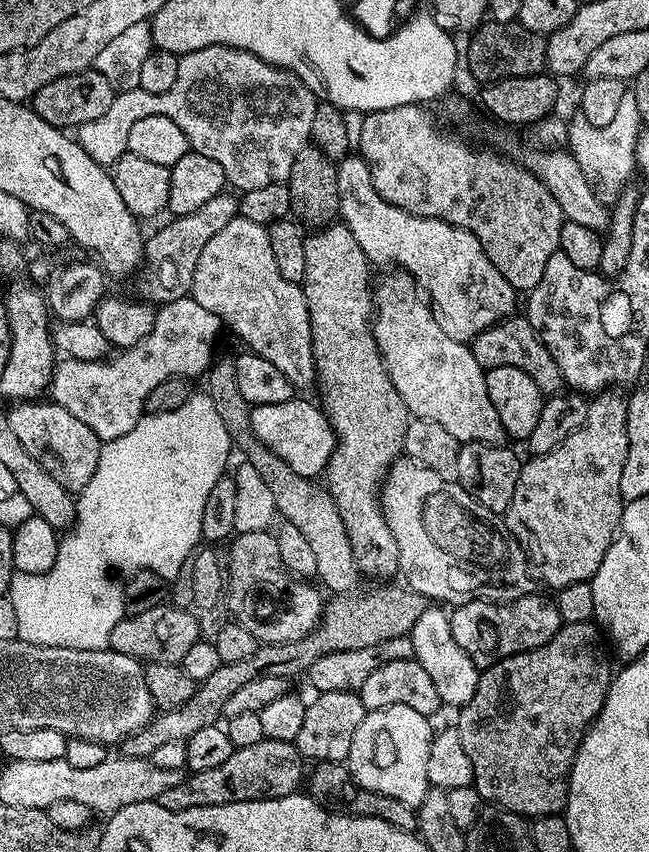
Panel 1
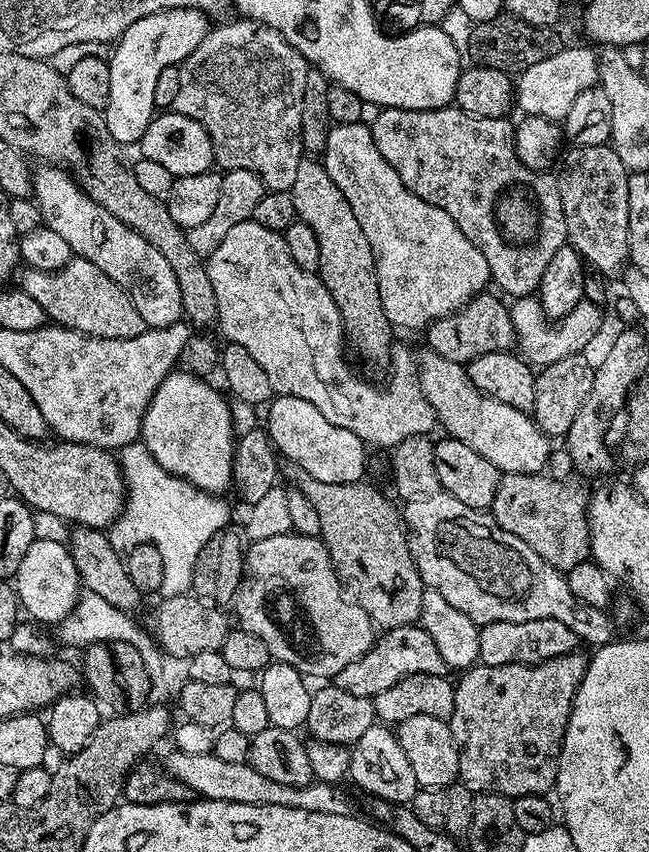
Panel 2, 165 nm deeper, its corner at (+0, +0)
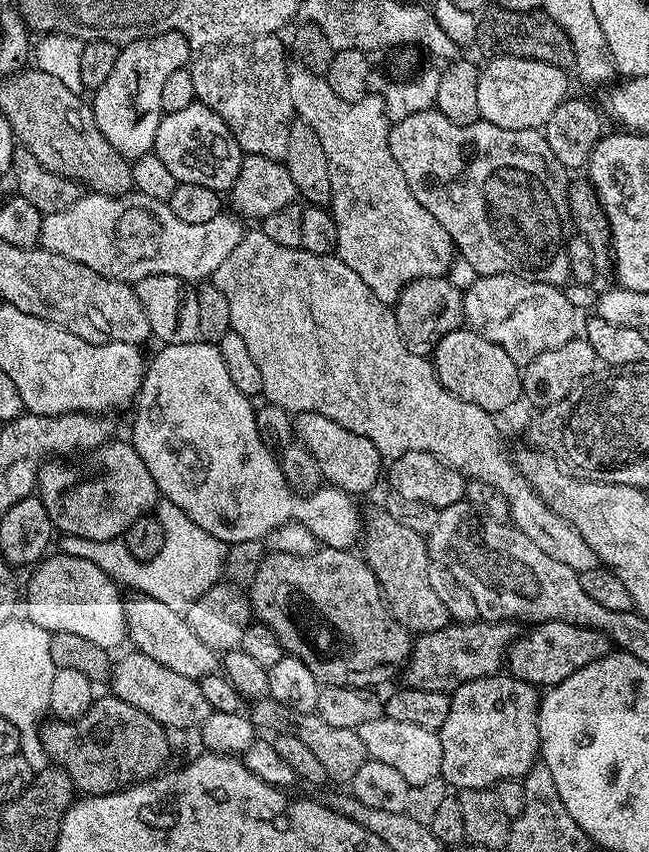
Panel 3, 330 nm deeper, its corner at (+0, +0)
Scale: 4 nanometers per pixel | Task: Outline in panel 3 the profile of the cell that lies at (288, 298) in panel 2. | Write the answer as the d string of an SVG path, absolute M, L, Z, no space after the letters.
M248 230L238 242L238 246L234 246L234 250L230 250L230 254L226 254L226 262L222 262L222 266L218 266L218 270L214 274L214 283L218 286L218 290L222 290L222 294L226 294L226 303L230 306L232 331L242 334L242 342L246 342L246 347L250 349L254 363L262 373L262 396L267 403L282 406L282 410L286 410L289 414L298 412L326 414L326 418L334 418L334 422L338 422L338 426L346 426L346 430L354 430L354 434L362 434L362 438L370 438L370 442L374 442L374 446L378 446L380 455L384 458L395 458L410 450L422 450L434 454L442 462L463 472L468 480L481 480L490 485L495 493L501 492L508 499L508 512L512 515L510 517L511 523L522 534L526 534L526 538L530 538L530 542L534 542L534 546L538 546L538 550L546 550L546 554L550 554L550 558L558 558L558 562L566 562L566 566L570 566L578 573L597 567L598 559L594 550L586 544L586 538L582 534L578 534L578 530L574 530L574 526L570 526L570 522L566 522L566 518L556 514L547 502L532 489L527 478L516 468L515 459L510 455L510 452L508 456L507 450L504 449L504 440L500 437L495 422L492 421L495 420L493 413L482 410L482 406L474 406L474 402L462 402L462 398L450 394L446 390L446 386L442 386L436 373L435 363L427 356L414 354L406 346L406 342L398 330L395 311L389 305L383 304L378 298L374 298L374 290L370 290L370 286L366 286L366 282L362 282L362 278L358 278L358 274L354 274L354 270L350 270L350 266L346 266L346 262L342 262L339 256L335 254L315 256L305 252L303 248L278 246L278 242L266 238L264 232Z

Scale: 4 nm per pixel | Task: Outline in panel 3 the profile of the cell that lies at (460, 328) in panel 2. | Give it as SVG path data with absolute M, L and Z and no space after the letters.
M424 276L407 284L396 299L394 311L408 349L419 356L431 357L437 342L465 323L464 294L444 276Z

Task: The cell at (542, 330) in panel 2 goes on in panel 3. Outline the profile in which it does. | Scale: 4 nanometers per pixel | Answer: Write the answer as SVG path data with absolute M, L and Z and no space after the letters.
M503 272L479 277L474 286L463 289L463 294L467 327L502 346L521 366L538 358L538 354L546 354L546 350L554 350L554 346L577 339L578 310L566 298L563 287Z

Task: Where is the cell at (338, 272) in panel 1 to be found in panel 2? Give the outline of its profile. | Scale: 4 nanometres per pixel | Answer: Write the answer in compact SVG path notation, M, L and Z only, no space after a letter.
M316 158L301 159L291 194L296 219L310 226L310 230L314 230L314 235L318 238L318 262L320 263L318 275L320 281L326 286L326 290L330 290L334 298L334 306L338 306L338 314L344 323L344 335L351 351L353 348L354 351L361 352L368 360L387 361L394 347L394 341L392 341L394 329L392 323L386 318L386 310L382 310L382 294L378 294L374 250L370 250L370 242L362 230L362 225L358 223L354 210L350 210L350 202L346 202L346 194L338 190L334 178L326 174L323 163Z

